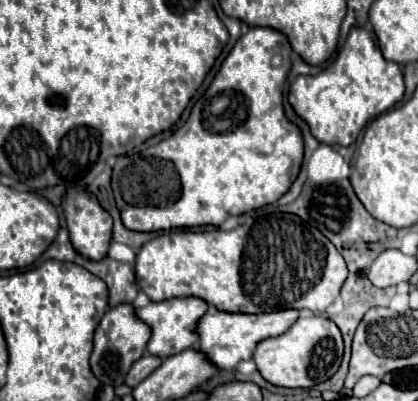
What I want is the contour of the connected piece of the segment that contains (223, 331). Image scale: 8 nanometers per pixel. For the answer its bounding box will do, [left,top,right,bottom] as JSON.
[197,310,299,372]

